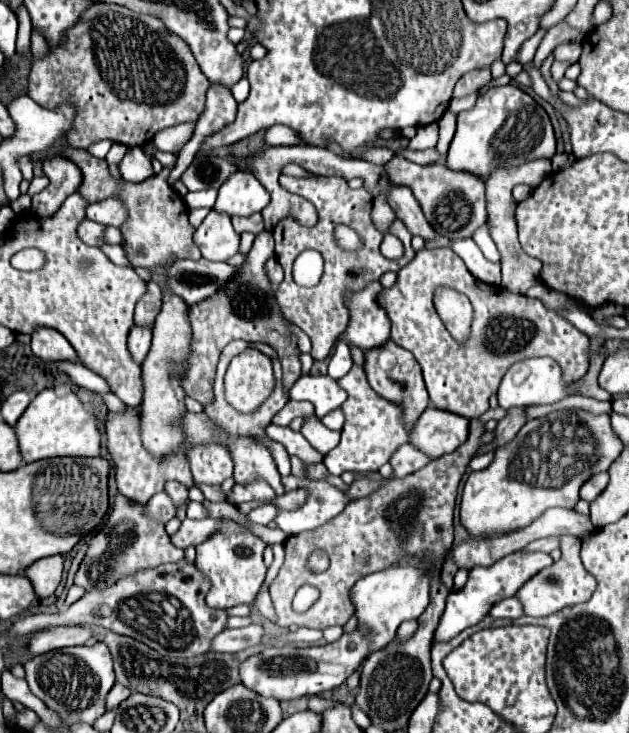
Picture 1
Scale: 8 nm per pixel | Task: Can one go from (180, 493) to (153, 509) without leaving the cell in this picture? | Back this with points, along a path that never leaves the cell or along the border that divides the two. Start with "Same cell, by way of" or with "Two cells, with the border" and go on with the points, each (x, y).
Two cells, with the border (164, 490), (172, 498), (172, 501), (175, 503), (175, 506), (177, 508)

